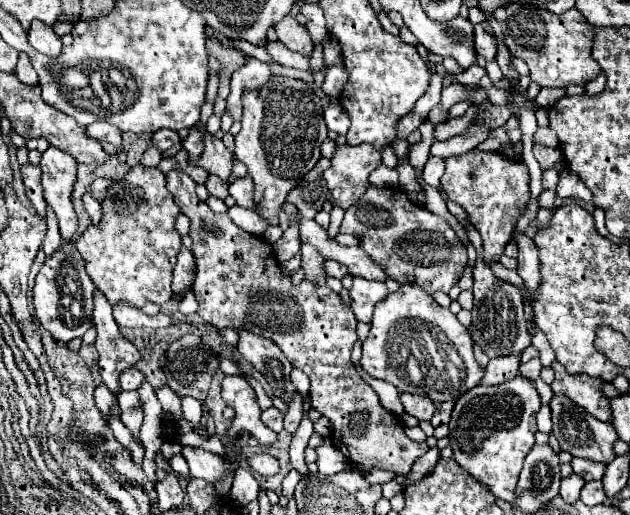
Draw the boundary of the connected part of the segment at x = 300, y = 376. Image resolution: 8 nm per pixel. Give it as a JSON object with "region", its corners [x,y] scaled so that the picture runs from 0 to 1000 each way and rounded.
{"region":[[[463,718],[463,742],[470,746],[470,753],[473,753],[473,761],[476,765],[486,765],[489,761],[489,753],[492,753],[492,738],[489,738],[489,730],[483,726],[483,722],[476,722],[476,718]]]}

